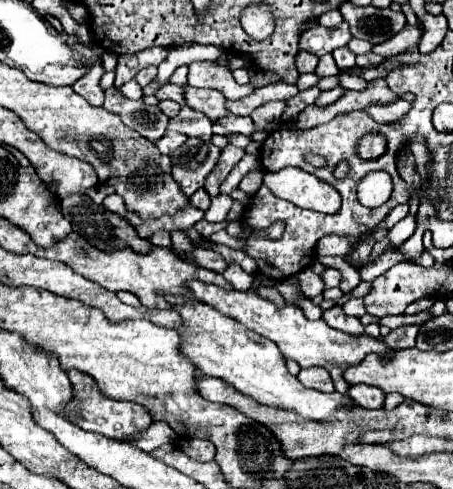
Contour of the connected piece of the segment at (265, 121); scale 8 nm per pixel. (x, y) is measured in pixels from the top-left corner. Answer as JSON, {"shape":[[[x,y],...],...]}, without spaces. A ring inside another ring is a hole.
{"shape":[[[267,102],[267,104],[259,106],[259,108],[251,114],[251,118],[253,118],[253,122],[255,122],[257,128],[269,130],[275,122],[281,120],[281,114],[285,112],[285,108],[287,108],[285,102]]]}

